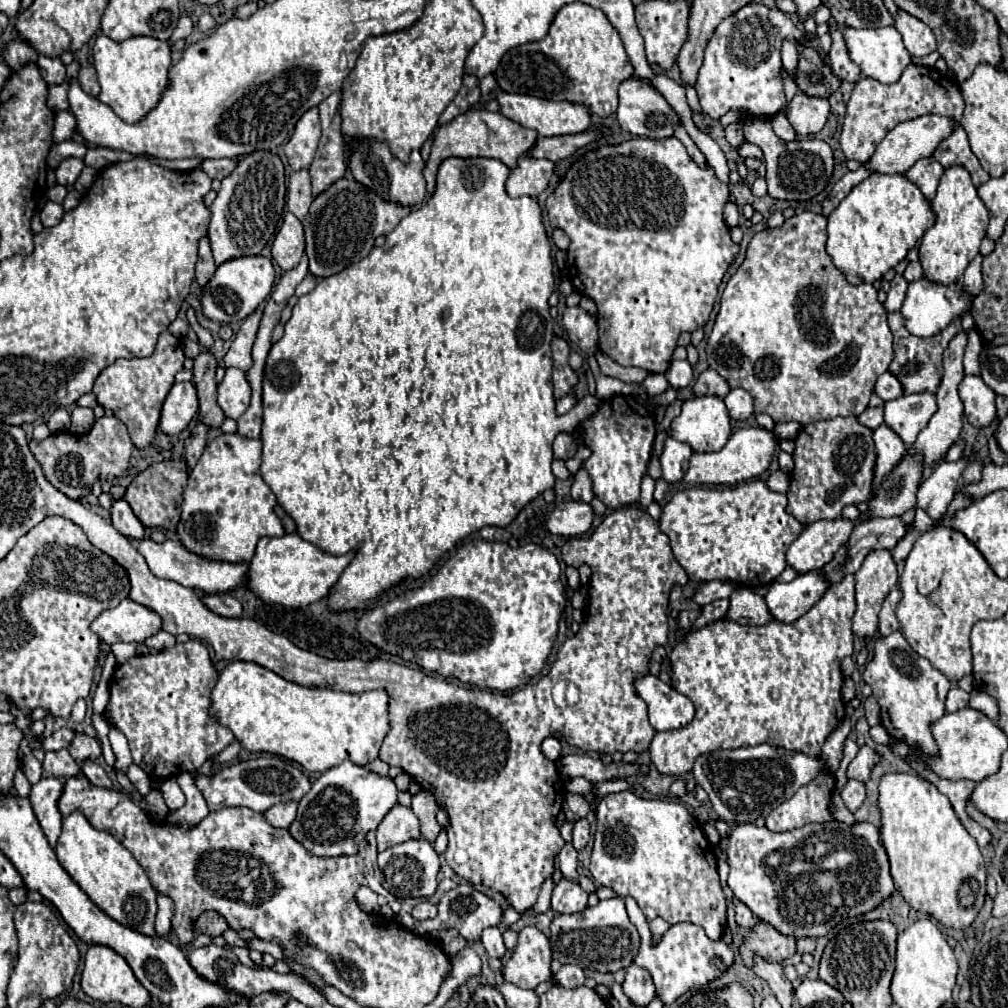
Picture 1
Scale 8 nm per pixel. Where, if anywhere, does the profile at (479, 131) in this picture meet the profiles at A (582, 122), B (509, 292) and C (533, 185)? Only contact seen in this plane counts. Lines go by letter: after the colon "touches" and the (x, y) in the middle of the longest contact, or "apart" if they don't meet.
A: touches (519, 123)
B: touches (465, 157)
C: touches (519, 159)

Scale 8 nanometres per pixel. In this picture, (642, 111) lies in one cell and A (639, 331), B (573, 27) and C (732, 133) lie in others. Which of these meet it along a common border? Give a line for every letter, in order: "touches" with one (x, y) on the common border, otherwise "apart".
A: touches (652, 138)
B: touches (619, 88)
C: apart

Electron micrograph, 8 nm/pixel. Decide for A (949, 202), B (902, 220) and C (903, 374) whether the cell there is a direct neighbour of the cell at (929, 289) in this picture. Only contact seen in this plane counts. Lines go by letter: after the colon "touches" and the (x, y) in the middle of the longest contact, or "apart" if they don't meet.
A: touches (939, 282)
B: apart
C: touches (927, 336)

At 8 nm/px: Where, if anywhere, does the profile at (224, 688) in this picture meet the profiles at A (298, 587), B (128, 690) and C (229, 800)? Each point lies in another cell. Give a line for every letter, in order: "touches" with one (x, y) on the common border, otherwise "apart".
A: apart
B: touches (215, 714)
C: touches (281, 756)

